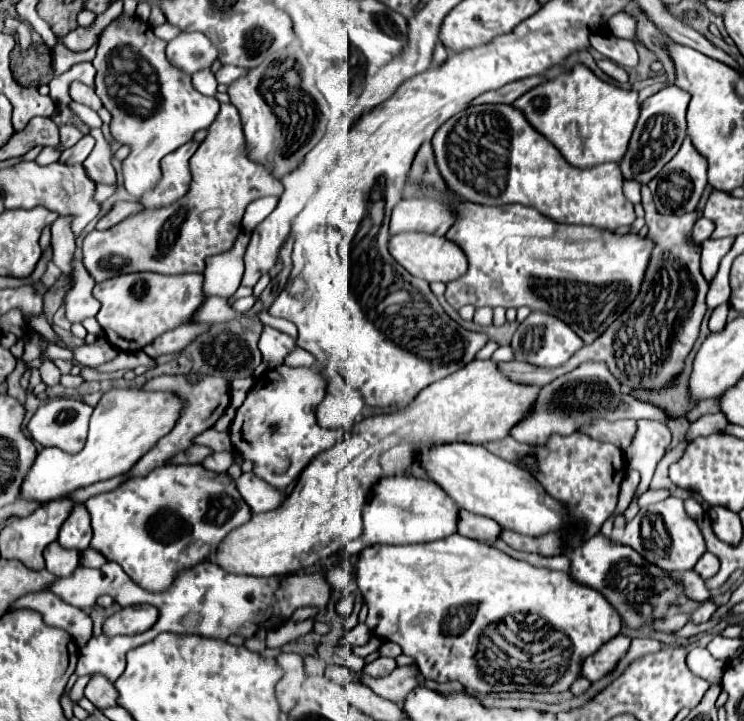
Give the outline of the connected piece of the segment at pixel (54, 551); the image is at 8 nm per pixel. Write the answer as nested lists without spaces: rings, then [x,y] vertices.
[[[57,543],[47,545],[43,555],[47,561],[47,571],[53,573],[55,577],[69,577],[75,571],[75,567],[79,565],[79,551],[63,549]]]

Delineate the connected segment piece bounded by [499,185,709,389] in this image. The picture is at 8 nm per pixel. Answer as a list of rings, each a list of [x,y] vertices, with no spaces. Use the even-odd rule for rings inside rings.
[[[647,185],[641,189],[643,195],[643,209],[645,209],[645,223],[649,227],[649,237],[655,241],[657,249],[653,249],[653,257],[641,285],[641,293],[637,301],[623,313],[597,341],[591,345],[581,347],[571,359],[569,365],[557,369],[541,369],[533,365],[525,365],[525,361],[509,361],[499,363],[499,369],[513,381],[521,385],[545,385],[581,365],[581,361],[607,361],[613,375],[627,383],[631,389],[655,389],[665,385],[675,373],[683,369],[683,361],[689,355],[697,335],[701,319],[707,311],[705,295],[707,295],[707,281],[699,271],[701,247],[691,241],[691,231],[695,225],[695,213],[669,213],[661,215],[655,209],[653,195]]]

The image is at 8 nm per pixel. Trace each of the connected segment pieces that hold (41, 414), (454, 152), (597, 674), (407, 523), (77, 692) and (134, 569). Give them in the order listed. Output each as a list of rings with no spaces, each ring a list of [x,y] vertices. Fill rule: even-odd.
[[[73,397],[51,399],[35,411],[35,415],[31,417],[27,429],[31,433],[31,439],[41,443],[43,447],[59,447],[67,453],[77,453],[77,451],[83,449],[91,413],[93,413],[93,407],[89,407],[87,403],[83,403],[79,399],[73,399]]]
[[[471,105],[445,121],[433,135],[433,151],[441,175],[451,191],[483,205],[507,205],[521,203],[537,209],[541,215],[557,223],[583,223],[607,229],[629,227],[635,221],[633,203],[629,203],[621,191],[623,173],[617,163],[605,163],[593,169],[577,169],[569,165],[559,149],[551,145],[513,105]]]
[[[617,635],[617,639],[609,641],[609,645],[603,645],[593,657],[585,659],[583,677],[587,677],[589,681],[599,681],[601,677],[609,675],[625,657],[625,653],[629,651],[629,645],[631,645],[631,637]]]
[[[409,475],[387,477],[373,487],[373,495],[365,505],[365,533],[351,541],[339,555],[341,559],[357,555],[365,545],[373,543],[427,543],[457,533],[459,507],[433,481],[415,479]]]
[[[91,675],[79,677],[70,690],[69,696],[74,705],[77,704],[78,701],[83,697],[83,689],[90,679]]]
[[[163,465],[145,477],[135,477],[117,489],[93,495],[85,501],[91,515],[93,539],[91,547],[105,559],[115,561],[143,589],[161,593],[169,589],[181,571],[195,567],[215,555],[219,543],[237,527],[251,519],[251,509],[245,505],[227,473],[209,473],[203,465]]]

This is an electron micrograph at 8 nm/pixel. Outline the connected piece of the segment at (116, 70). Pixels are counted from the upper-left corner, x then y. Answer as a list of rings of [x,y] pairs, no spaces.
[[[117,17],[111,25],[103,29],[99,37],[97,57],[93,59],[93,65],[97,69],[95,77],[97,95],[101,97],[103,107],[113,117],[111,135],[119,143],[125,141],[131,147],[129,157],[123,161],[123,179],[125,179],[123,185],[129,191],[129,195],[133,195],[135,199],[141,199],[161,181],[161,169],[159,169],[161,157],[192,140],[197,131],[208,128],[220,109],[220,102],[215,97],[207,97],[195,91],[191,85],[191,77],[187,73],[179,73],[177,67],[173,67],[167,61],[165,47],[167,43],[157,39],[145,21],[137,17]]]

